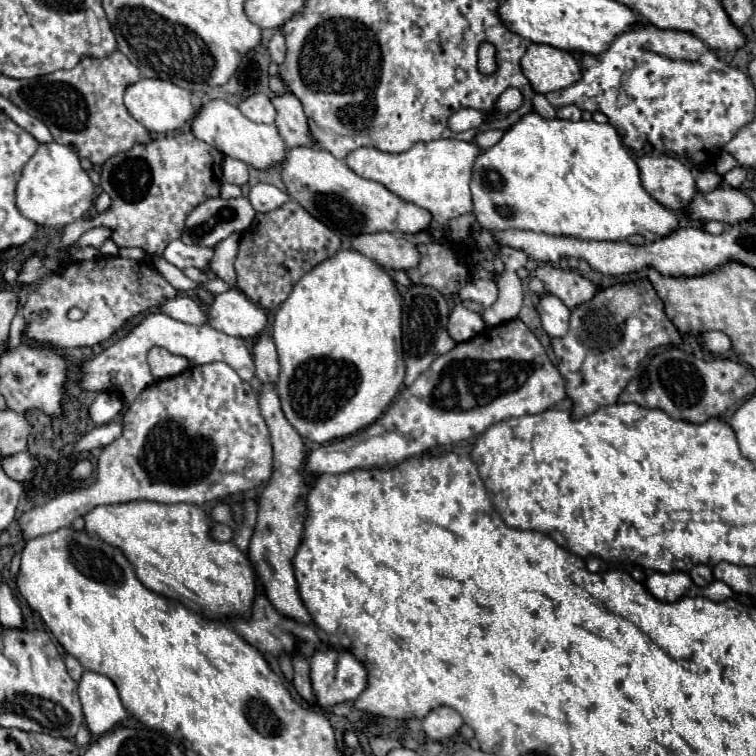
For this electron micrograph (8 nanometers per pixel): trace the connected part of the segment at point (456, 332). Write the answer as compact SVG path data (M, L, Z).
M461 303L453 307L449 323L447 323L447 333L451 333L453 341L457 341L457 343L469 341L483 329L485 329L485 323L483 323L481 313L473 313L467 307L463 307Z

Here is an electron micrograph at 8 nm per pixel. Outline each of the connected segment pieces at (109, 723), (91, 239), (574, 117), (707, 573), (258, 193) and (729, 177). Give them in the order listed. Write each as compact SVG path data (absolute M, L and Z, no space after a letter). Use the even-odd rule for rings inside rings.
M83 671L79 681L79 697L87 727L93 735L103 735L127 717L113 681L101 673Z
M91 229L91 231L87 231L77 243L75 243L75 247L87 247L87 245L91 245L91 247L99 247L101 243L103 243L103 237L101 237L103 233L99 231L99 229Z
M567 105L557 109L557 117L559 119L569 119L569 121L579 121L581 119L581 109L575 105Z
M695 565L691 571L689 571L691 579L695 581L695 585L699 587L707 587L711 581L713 581L713 575L711 575L711 569L707 565Z
M257 183L249 191L249 201L257 213L267 213L267 211L273 211L273 209L281 207L283 203L287 203L289 195L273 185Z
M735 167L735 169L731 169L729 173L723 175L723 181L727 185L731 185L731 187L741 187L741 183L745 181L745 177L747 177L747 171L743 167Z

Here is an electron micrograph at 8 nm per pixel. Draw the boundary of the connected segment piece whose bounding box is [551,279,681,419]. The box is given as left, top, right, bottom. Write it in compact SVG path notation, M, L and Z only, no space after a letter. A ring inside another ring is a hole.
M641 279L637 285L615 285L609 289L599 289L599 293L591 301L571 311L569 333L561 339L551 339L551 343L555 355L559 355L559 373L565 379L567 397L573 403L571 417L579 419L595 413L605 405L615 405L619 393L625 389L629 379L637 375L641 361L657 347L681 343L681 333L667 319L663 311L663 303L657 297L653 285L647 279Z

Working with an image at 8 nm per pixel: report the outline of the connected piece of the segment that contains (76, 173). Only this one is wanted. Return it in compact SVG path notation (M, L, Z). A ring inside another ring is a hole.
M43 143L37 153L25 165L23 175L17 183L17 209L37 225L45 227L65 227L81 217L93 207L95 185L87 171L79 165L77 153L69 145Z

